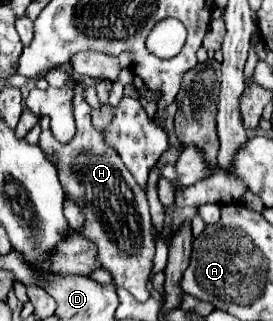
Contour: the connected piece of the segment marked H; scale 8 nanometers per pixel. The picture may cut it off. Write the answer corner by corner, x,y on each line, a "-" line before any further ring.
78,86
74,94
74,118
76,134
68,144
60,144
52,136
48,116
40,118
40,146
50,160
58,160
58,176
64,192
80,208
84,208
84,232
70,230
70,236
82,234
84,238
94,240
94,244
98,246
100,264
114,276
116,286
126,288
138,302
146,302
150,298
146,286
154,266
154,238
150,234
152,220
148,212
146,192
138,188
120,156
116,156
116,152
112,152
108,144
104,144
100,130
92,126
90,106
82,98
82,86

